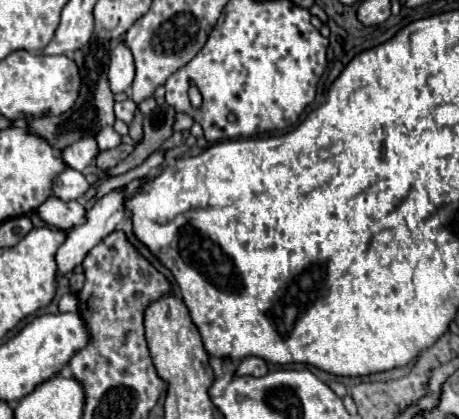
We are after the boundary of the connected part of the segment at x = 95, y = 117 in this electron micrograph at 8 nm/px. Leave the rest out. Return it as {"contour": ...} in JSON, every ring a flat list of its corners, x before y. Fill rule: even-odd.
{"contour":[[92,39,84,49,78,49,72,59,76,61,80,75,82,75,82,89,80,89,80,97,76,101,76,105,66,111,60,117,40,117,40,119,32,119,28,121,28,131,32,135,42,137,44,141,48,141,48,145,52,145,54,149,66,149,68,145,76,143,82,137,94,137,100,133,100,129,104,129,106,125,114,123,114,95,108,89,108,43,100,41,100,39]]}

